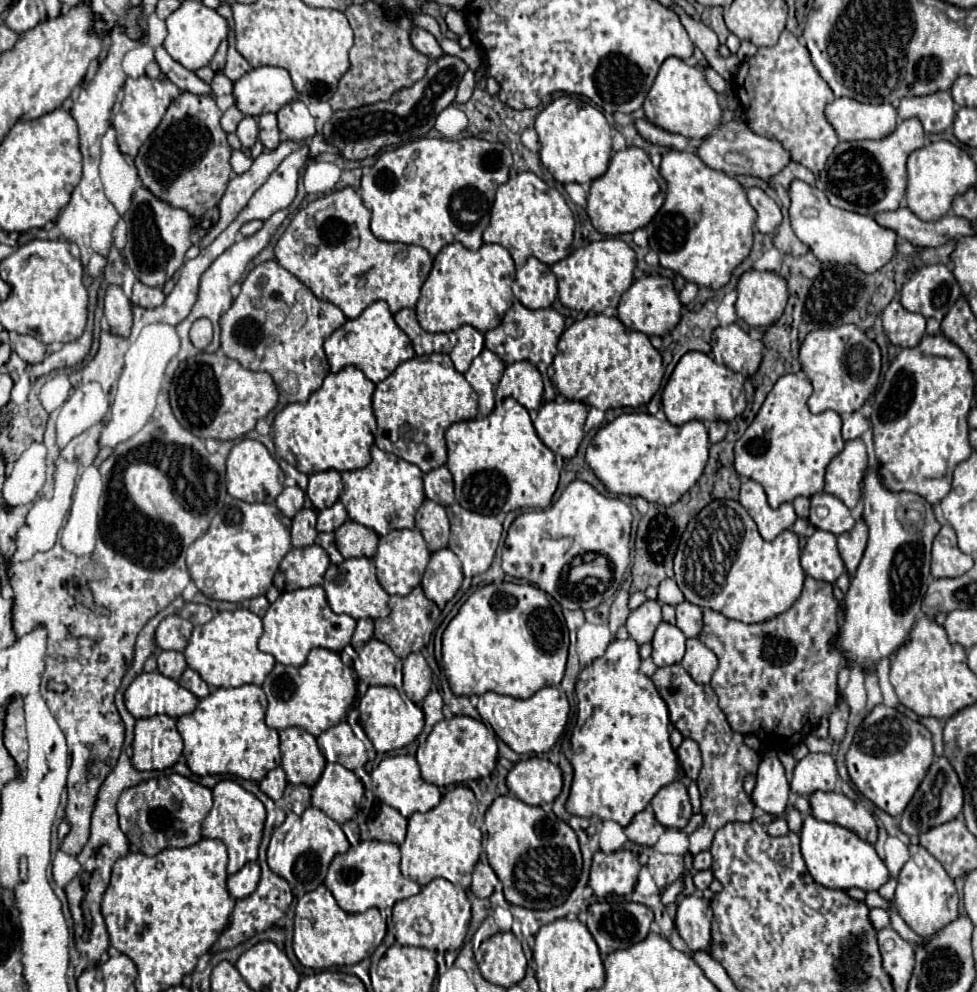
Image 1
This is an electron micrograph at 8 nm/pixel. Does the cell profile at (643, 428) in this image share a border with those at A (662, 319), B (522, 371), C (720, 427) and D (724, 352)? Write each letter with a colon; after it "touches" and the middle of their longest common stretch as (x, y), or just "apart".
A: apart
B: apart
C: touches (707, 433)
D: apart

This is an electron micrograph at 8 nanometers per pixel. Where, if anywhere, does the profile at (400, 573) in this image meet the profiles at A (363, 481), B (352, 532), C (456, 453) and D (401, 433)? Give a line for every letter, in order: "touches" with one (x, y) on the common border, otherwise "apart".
A: touches (396, 529)
B: touches (377, 546)
C: apart
D: apart

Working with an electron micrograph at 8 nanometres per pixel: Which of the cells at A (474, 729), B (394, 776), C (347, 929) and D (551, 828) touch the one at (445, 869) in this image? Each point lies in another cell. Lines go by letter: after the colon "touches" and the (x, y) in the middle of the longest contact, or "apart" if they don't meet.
A: touches (455, 785)
B: touches (427, 810)
C: apart
D: touches (482, 832)

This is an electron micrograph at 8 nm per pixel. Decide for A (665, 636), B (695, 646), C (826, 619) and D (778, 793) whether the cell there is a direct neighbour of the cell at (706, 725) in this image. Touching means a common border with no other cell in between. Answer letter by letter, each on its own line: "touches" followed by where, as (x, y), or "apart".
A: touches (669, 664)
B: touches (691, 676)
C: touches (724, 712)
D: touches (752, 803)

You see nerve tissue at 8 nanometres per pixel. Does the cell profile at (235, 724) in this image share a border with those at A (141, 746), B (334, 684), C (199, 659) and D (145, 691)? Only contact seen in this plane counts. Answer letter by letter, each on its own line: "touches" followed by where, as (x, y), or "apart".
A: touches (181, 737)
B: touches (266, 709)
C: touches (238, 686)
D: touches (188, 712)

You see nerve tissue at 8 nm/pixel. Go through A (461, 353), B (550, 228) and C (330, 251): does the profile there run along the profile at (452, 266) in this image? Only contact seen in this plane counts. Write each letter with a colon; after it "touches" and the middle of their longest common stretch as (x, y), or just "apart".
A: touches (468, 324)
B: touches (506, 250)
C: touches (424, 282)

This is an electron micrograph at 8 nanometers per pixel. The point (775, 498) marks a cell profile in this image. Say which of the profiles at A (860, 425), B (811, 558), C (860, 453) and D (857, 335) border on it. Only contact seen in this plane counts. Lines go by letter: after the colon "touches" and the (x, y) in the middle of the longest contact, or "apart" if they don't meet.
A: touches (841, 430)
B: apart
C: touches (828, 464)
D: touches (810, 396)

